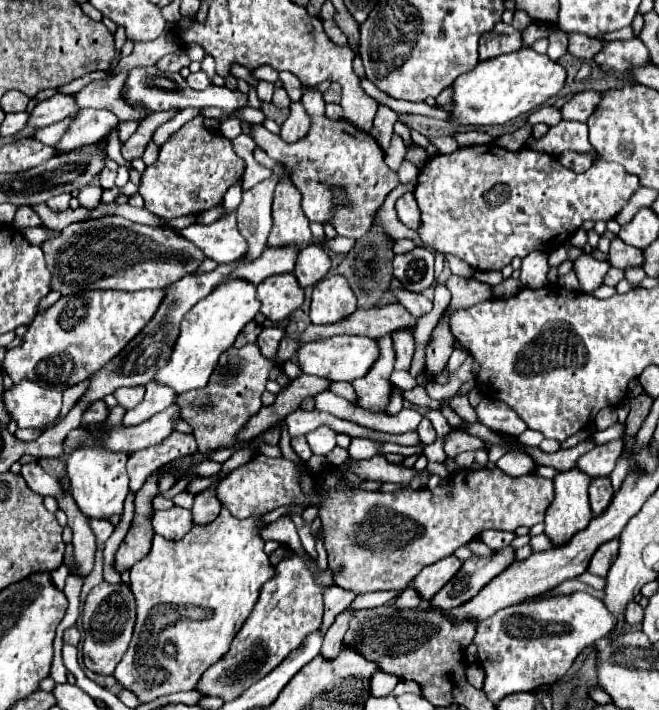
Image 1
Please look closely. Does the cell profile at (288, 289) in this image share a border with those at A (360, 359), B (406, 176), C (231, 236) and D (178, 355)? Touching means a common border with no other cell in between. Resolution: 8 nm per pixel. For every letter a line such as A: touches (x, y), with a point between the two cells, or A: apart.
A: apart
B: apart
C: apart
D: touches (257, 298)

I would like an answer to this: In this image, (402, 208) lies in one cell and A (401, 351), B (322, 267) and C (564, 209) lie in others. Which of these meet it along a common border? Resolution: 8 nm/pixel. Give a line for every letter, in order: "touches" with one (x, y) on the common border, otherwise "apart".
A: apart
B: apart
C: touches (418, 208)

